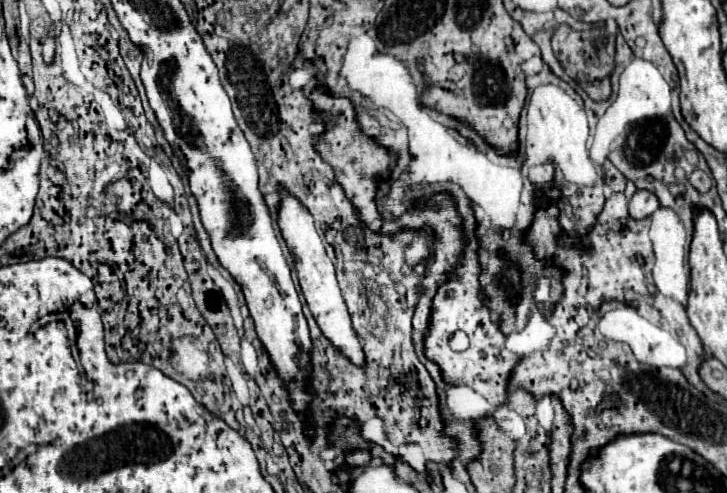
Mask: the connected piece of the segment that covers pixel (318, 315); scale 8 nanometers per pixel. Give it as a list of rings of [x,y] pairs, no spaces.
[[[280,189],[280,211],[278,211],[278,227],[282,231],[282,237],[294,257],[294,267],[298,273],[298,281],[304,293],[304,299],[318,323],[318,327],[322,329],[322,333],[334,343],[334,347],[338,347],[354,365],[362,367],[364,365],[364,353],[362,353],[362,343],[352,327],[346,303],[340,295],[340,287],[336,281],[336,273],[334,273],[334,265],[328,259],[326,251],[324,251],[324,243],[320,239],[320,235],[316,233],[314,227],[314,219],[312,215],[306,211],[306,207],[290,193]]]

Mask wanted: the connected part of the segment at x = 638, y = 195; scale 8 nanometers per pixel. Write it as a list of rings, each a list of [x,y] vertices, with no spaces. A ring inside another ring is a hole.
[[[636,191],[634,197],[628,201],[628,211],[632,219],[646,219],[660,207],[658,199],[650,191]]]

